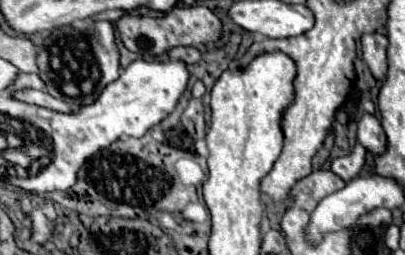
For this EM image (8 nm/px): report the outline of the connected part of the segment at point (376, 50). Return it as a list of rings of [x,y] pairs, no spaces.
[[[367,33],[361,37],[363,61],[373,71],[375,79],[383,79],[387,71],[387,45],[389,39],[383,33]]]

